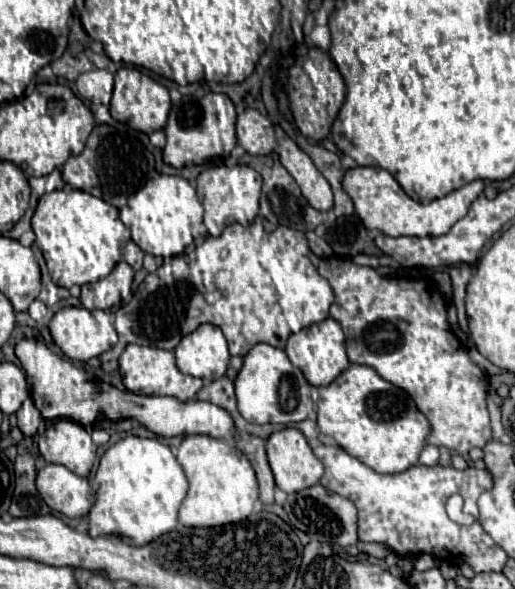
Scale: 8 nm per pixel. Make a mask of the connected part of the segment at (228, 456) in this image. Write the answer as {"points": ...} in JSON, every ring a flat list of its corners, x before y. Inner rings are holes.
{"points":[[186,436,176,454,190,482,188,494,180,506,178,520,184,526,208,528,244,520,252,514,258,502,258,482,248,458,230,442,210,436]]}

